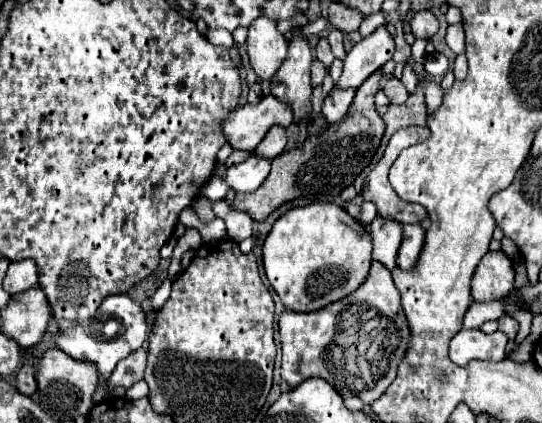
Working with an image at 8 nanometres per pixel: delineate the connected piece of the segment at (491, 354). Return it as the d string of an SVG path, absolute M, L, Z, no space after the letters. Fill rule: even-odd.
M462 329L450 341L450 359L456 365L466 365L474 359L502 361L506 347L506 335L500 331L482 333L480 329Z

